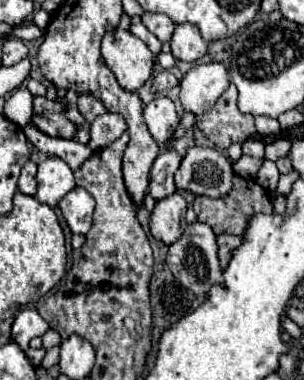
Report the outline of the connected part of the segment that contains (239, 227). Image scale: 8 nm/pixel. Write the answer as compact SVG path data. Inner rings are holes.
M234 175L234 181L232 181L232 191L226 195L226 197L218 197L218 199L210 199L210 197L196 197L194 199L194 211L198 215L198 221L200 223L208 223L216 235L222 235L222 233L232 233L232 235L238 235L238 237L244 237L244 231L246 231L246 225L248 225L248 219L254 215L254 213L274 213L274 207L272 207L272 201L270 201L270 193L258 185L254 179L244 179L244 177L238 177Z

